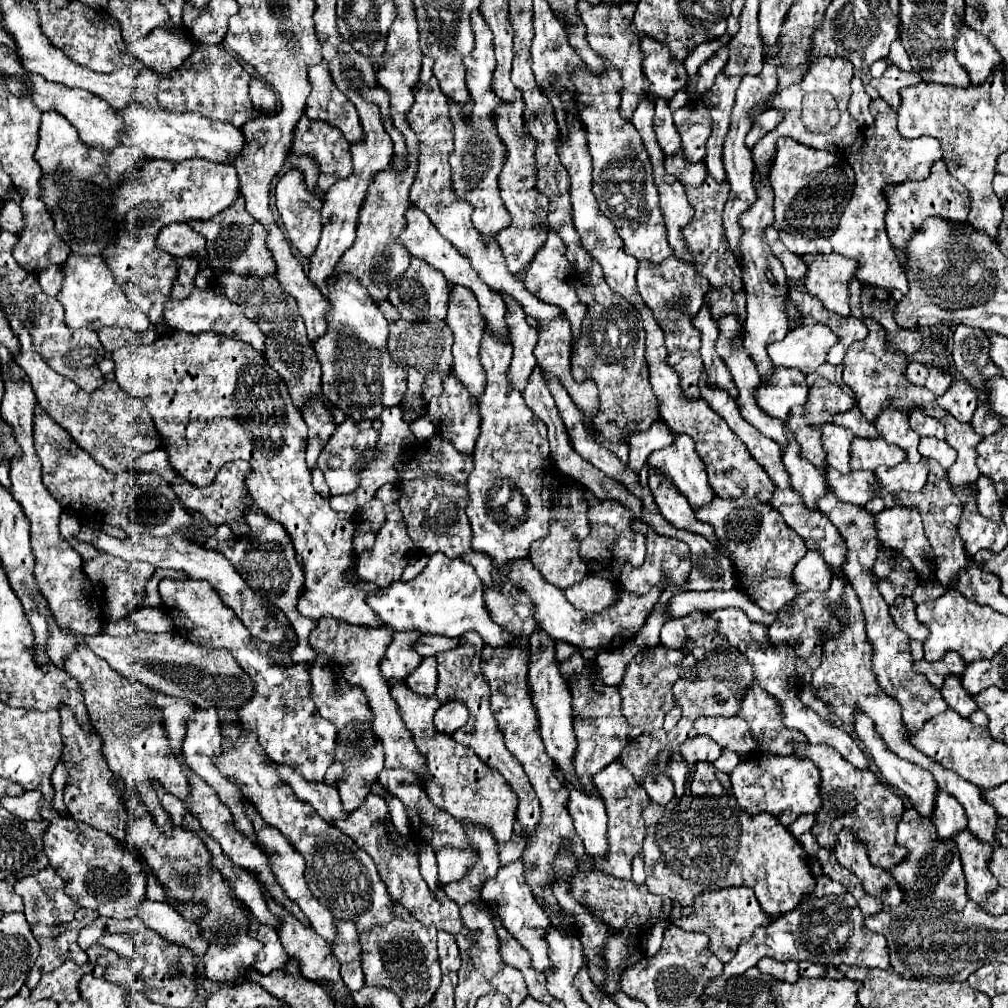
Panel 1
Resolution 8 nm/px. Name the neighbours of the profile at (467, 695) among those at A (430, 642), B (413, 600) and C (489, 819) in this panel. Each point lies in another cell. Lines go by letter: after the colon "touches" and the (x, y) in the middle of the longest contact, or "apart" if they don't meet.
A: touches (449, 650)
B: touches (468, 629)
C: touches (497, 773)

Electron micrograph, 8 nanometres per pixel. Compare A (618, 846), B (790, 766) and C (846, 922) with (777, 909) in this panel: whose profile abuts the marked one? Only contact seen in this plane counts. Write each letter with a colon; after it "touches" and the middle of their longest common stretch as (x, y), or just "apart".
A: touches (643, 841)
B: touches (758, 814)
C: touches (793, 908)

